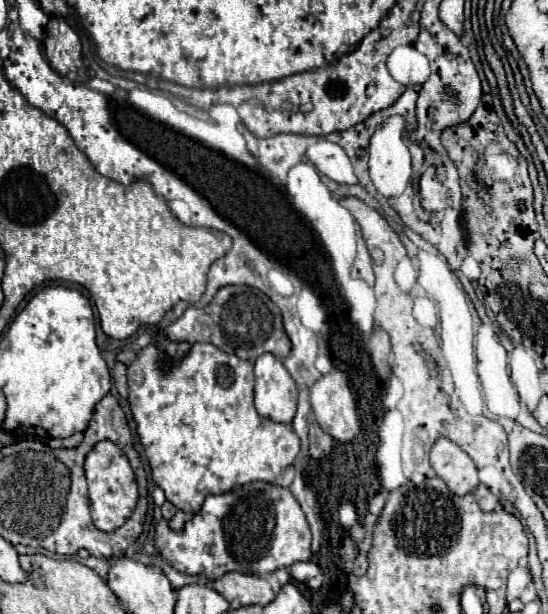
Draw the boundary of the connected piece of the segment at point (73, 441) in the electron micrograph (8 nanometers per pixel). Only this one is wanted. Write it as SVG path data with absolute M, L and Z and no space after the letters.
M74 433L74 435L66 437L66 439L50 439L48 445L50 447L66 447L68 449L68 447L78 447L82 443L82 439L84 439L82 433Z

